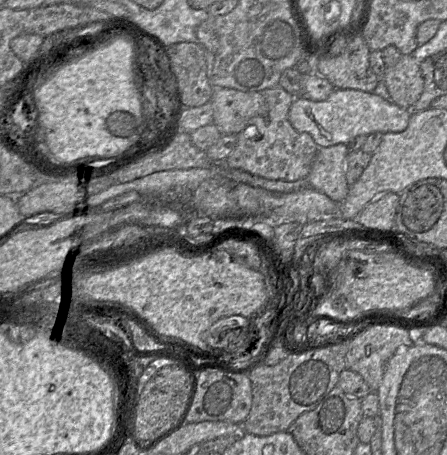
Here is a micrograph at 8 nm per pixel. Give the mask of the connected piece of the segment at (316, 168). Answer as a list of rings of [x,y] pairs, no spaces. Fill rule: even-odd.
[[[345,144],[319,148],[307,176],[308,186],[340,202],[349,191],[346,179],[346,157],[349,149]]]

